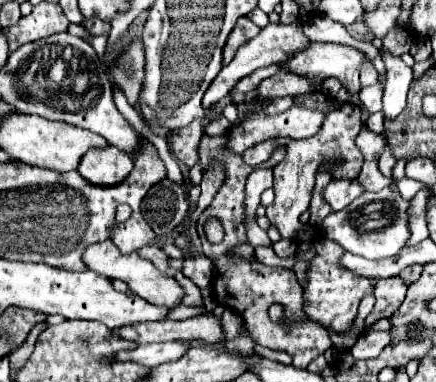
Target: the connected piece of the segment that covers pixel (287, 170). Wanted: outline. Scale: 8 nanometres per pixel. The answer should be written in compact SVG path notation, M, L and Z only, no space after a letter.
M308 92L308 94L294 96L294 106L324 112L324 124L322 124L322 128L320 128L320 132L316 136L304 138L304 140L278 136L276 142L270 142L270 140L258 142L258 144L246 148L244 154L242 154L246 164L256 164L256 162L266 162L270 158L270 154L272 154L272 148L276 148L280 144L284 144L288 148L286 160L280 162L274 168L276 200L266 208L266 218L272 222L272 226L278 228L282 238L290 238L290 240L298 240L296 236L302 230L302 224L300 224L298 218L302 216L302 212L308 210L310 194L312 194L312 188L316 184L316 176L318 176L318 172L322 168L322 162L328 162L328 174L334 180L344 180L344 178L352 180L352 178L356 178L360 174L360 168L362 168L362 162L364 162L360 150L354 144L354 138L358 136L358 132L362 128L362 120L360 120L362 112L360 112L360 108L356 104L336 102L336 106L332 106L330 98L323 92Z

